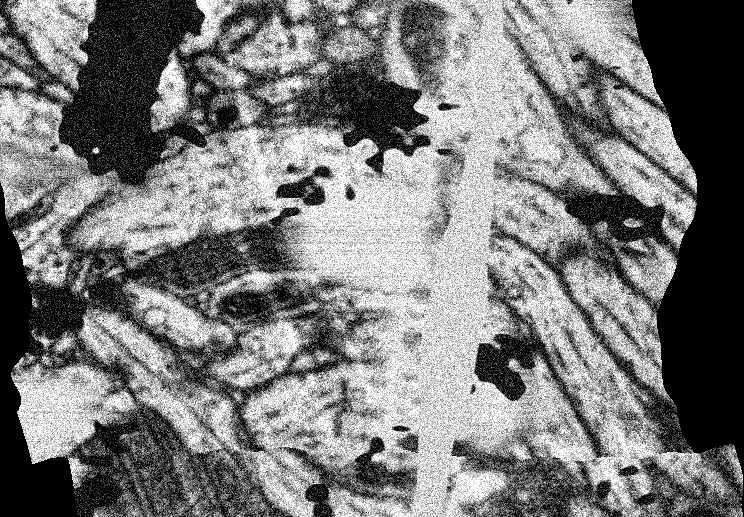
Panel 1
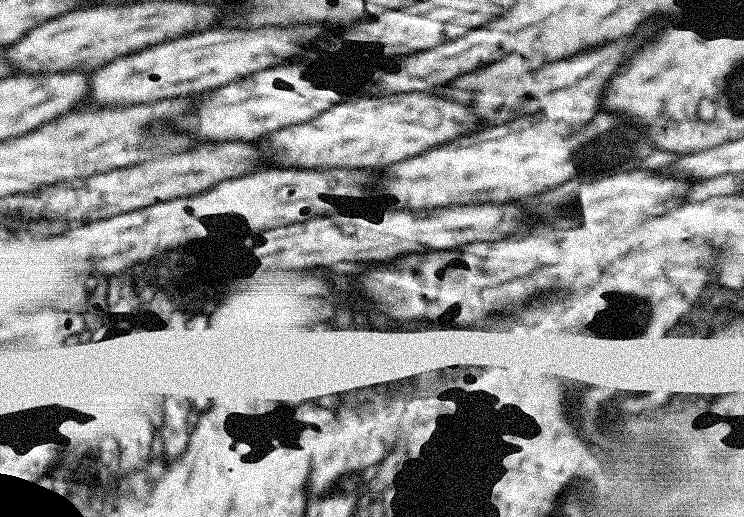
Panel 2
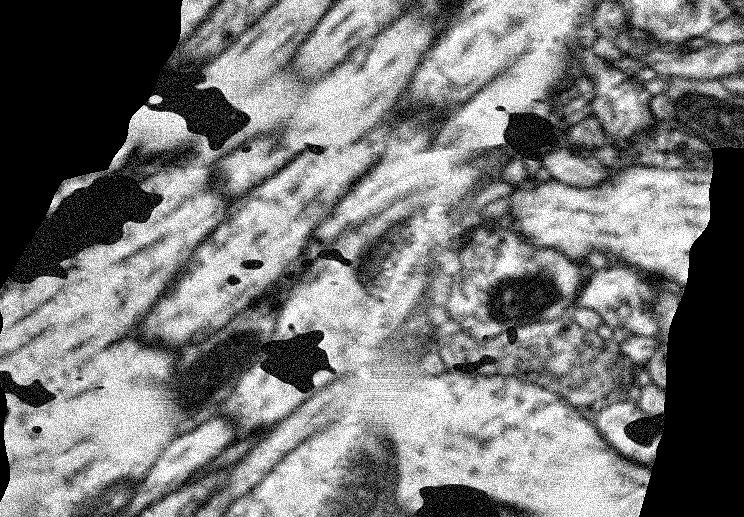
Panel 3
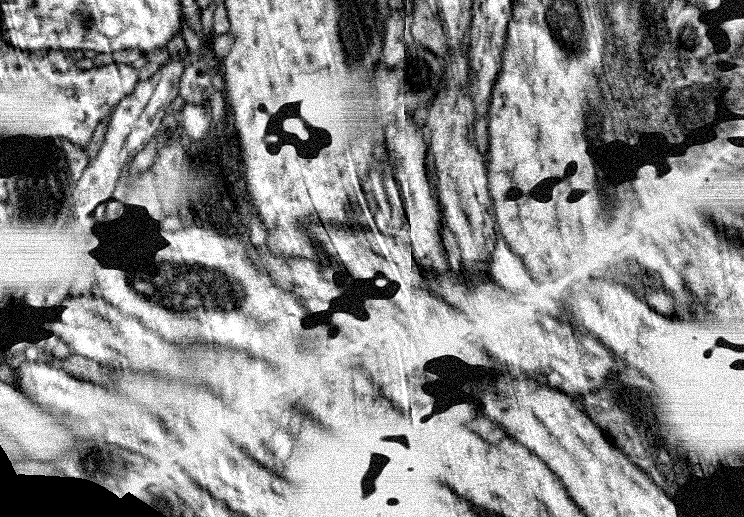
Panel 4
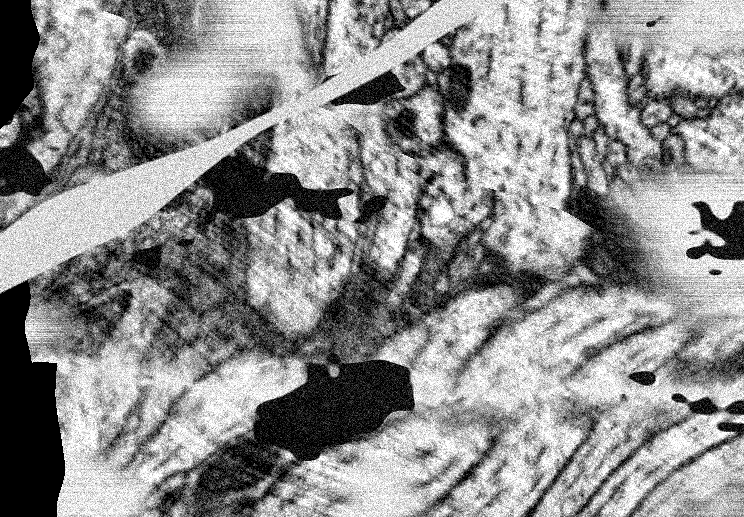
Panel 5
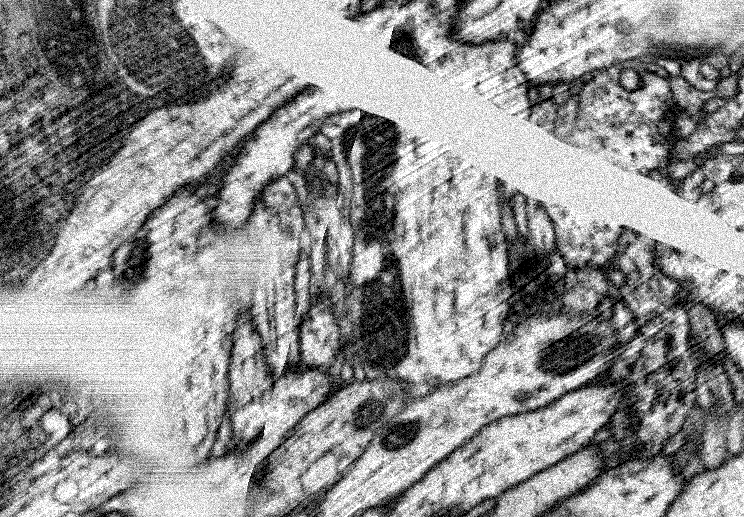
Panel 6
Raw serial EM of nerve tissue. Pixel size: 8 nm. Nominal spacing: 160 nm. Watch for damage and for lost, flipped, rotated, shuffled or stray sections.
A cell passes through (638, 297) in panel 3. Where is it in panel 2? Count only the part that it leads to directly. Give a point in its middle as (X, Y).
(325, 514)

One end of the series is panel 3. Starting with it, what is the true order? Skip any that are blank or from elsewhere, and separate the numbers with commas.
3, 2, 5, 4, 1, 6

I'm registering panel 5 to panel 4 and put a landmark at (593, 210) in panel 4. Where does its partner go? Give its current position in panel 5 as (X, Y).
(264, 302)

